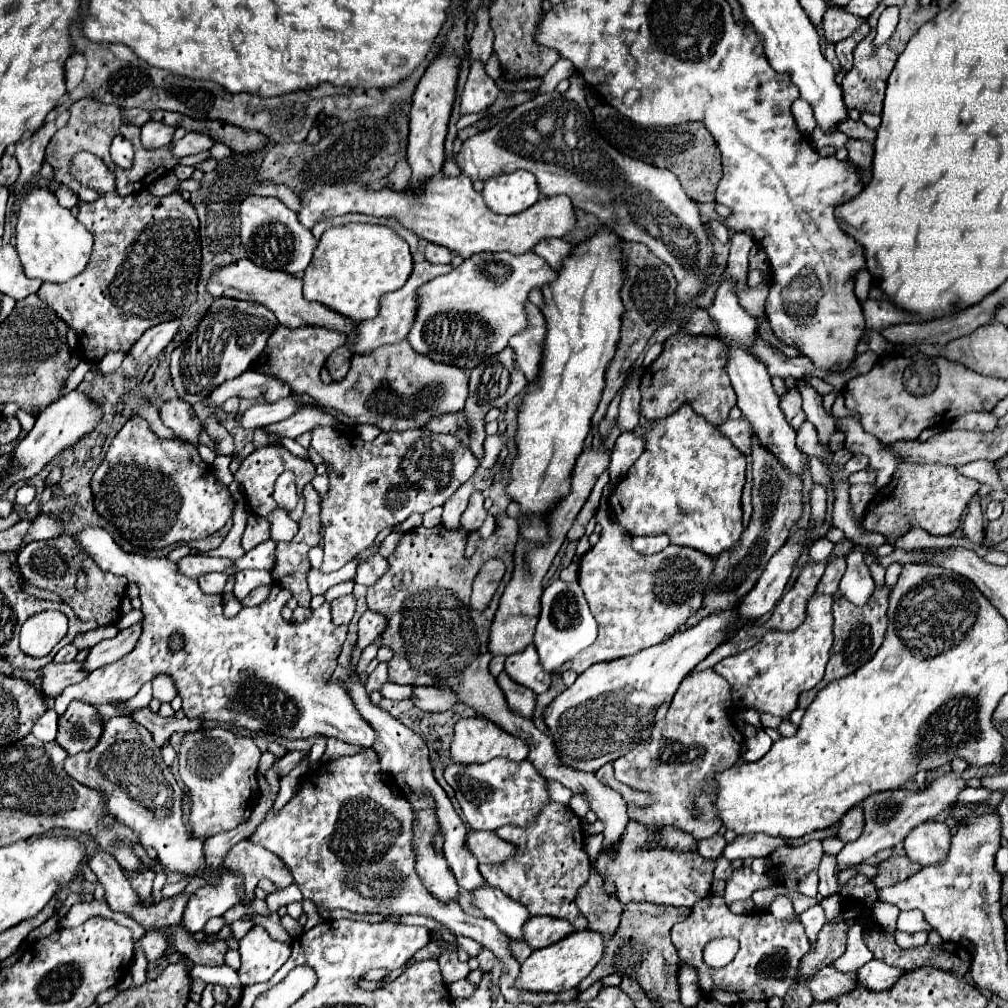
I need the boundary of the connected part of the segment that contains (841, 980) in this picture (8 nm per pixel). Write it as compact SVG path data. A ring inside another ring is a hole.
M827 965L819 969L815 975L809 977L809 991L813 993L815 1001L829 1001L839 995L851 993L857 987L857 975L855 973L841 973L835 967Z

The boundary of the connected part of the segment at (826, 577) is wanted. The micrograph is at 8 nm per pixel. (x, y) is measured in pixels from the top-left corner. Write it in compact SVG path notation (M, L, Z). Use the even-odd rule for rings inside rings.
M833 559L833 561L827 565L821 581L817 583L817 593L833 595L833 591L839 589L839 581L841 581L843 573L845 573L845 559Z

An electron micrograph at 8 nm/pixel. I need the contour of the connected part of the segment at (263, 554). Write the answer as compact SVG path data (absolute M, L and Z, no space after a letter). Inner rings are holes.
M265 541L261 545L257 545L255 549L251 549L249 553L245 553L241 559L233 561L231 567L227 567L223 573L225 575L235 575L241 569L267 569L271 571L275 565L275 541Z

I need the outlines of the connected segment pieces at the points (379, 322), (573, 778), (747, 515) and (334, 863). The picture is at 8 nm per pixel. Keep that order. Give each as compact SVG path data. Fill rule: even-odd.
M421 261L421 263L415 263L413 265L413 273L409 275L407 283L399 289L399 291L391 291L391 293L385 293L381 297L381 307L379 307L379 315L375 319L369 319L365 323L359 323L355 333L351 337L347 337L347 345L349 345L349 351L353 355L361 355L361 353L371 353L373 349L381 347L381 345L387 345L387 343L397 343L397 341L403 341L411 329L411 323L415 319L415 291L417 287L421 287L423 283L435 279L437 275L443 275L443 273L449 273L453 267L451 265L433 265L429 261Z
M499 513L495 515L495 521L495 533L489 539L481 539L477 543L471 559L465 559L463 555L467 547L467 535L461 533L461 527L447 529L443 525L435 525L427 529L421 525L403 533L395 551L387 557L389 567L383 577L379 577L375 585L367 587L367 607L387 619L387 627L381 633L381 647L389 647L393 651L393 659L387 663L389 681L399 685L433 685L439 689L451 689L457 695L457 703L473 707L479 715L493 721L503 731L527 741L527 761L533 763L541 777L563 783L573 791L573 795L581 793L587 797L589 809L605 825L601 851L613 853L629 823L627 803L621 793L597 781L593 773L573 771L571 767L561 765L549 735L541 733L531 719L507 707L507 701L501 695L495 677L489 673L489 629L503 589L511 579L513 551L519 537L517 519L509 517L507 513ZM489 559L501 559L507 565L507 571L489 607L485 611L475 611L469 605L471 583L481 565Z
M747 479L743 489L743 526L746 528L751 518L751 479Z
M363 749L351 757L337 757L323 763L307 781L303 781L303 785L311 787L297 791L279 813L269 811L265 821L255 829L251 841L285 861L305 899L311 899L325 909L347 909L351 913L411 913L433 917L455 935L471 937L495 953L503 965L499 989L509 1003L529 1003L539 1007L555 1001L569 1003L577 997L579 991L575 989L557 994L517 991L513 979L517 979L519 961L511 953L511 939L499 931L491 919L471 917L457 903L441 903L425 891L415 873L411 849L413 811L393 777L381 771L373 749Z

